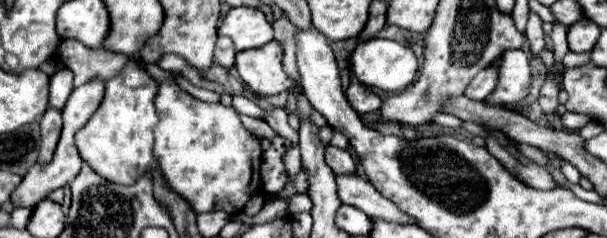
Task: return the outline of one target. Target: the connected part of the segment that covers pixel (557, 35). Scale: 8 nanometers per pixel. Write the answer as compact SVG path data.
M556 22L554 24L554 30L550 34L552 38L552 52L554 52L554 58L556 58L556 64L562 64L562 58L564 58L564 52L568 52L568 44L566 44L566 26Z

